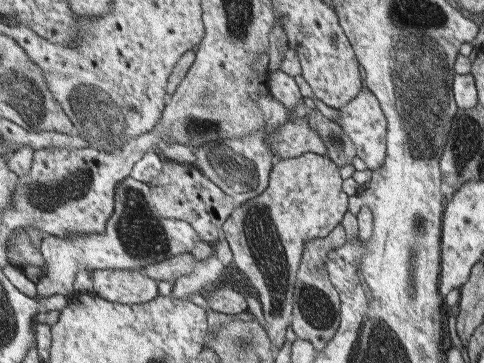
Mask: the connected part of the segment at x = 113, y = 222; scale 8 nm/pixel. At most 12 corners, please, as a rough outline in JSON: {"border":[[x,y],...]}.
{"border":[[145,182],[118,186],[104,234],[47,235],[38,297],[76,292],[81,270],[142,270],[201,238],[162,218]]}

